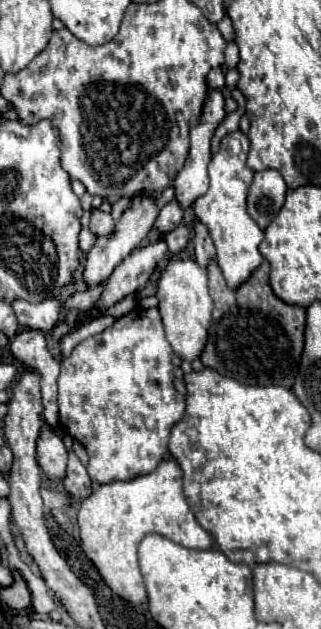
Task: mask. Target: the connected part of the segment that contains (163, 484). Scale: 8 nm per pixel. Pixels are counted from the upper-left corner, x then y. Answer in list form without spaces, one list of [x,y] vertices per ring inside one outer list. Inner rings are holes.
[[[162,460],[154,472],[138,476],[126,484],[110,482],[98,486],[82,500],[78,526],[84,554],[94,562],[112,592],[132,604],[146,602],[146,588],[136,558],[136,548],[146,534],[156,532],[196,550],[208,550],[214,546],[212,536],[196,522],[186,504],[182,494],[182,470],[174,460]]]

